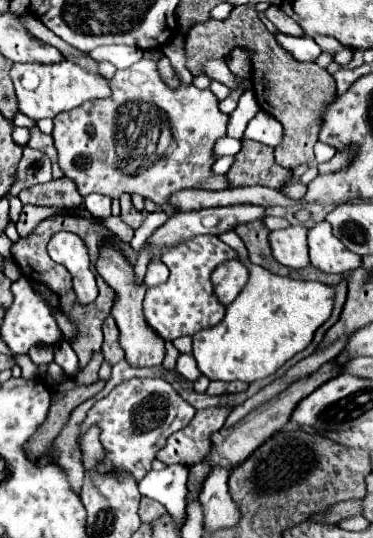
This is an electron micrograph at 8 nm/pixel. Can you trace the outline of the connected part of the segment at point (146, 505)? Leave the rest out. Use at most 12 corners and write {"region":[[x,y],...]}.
{"region":[[150,498],[140,500],[142,522],[152,522],[166,508]]}

